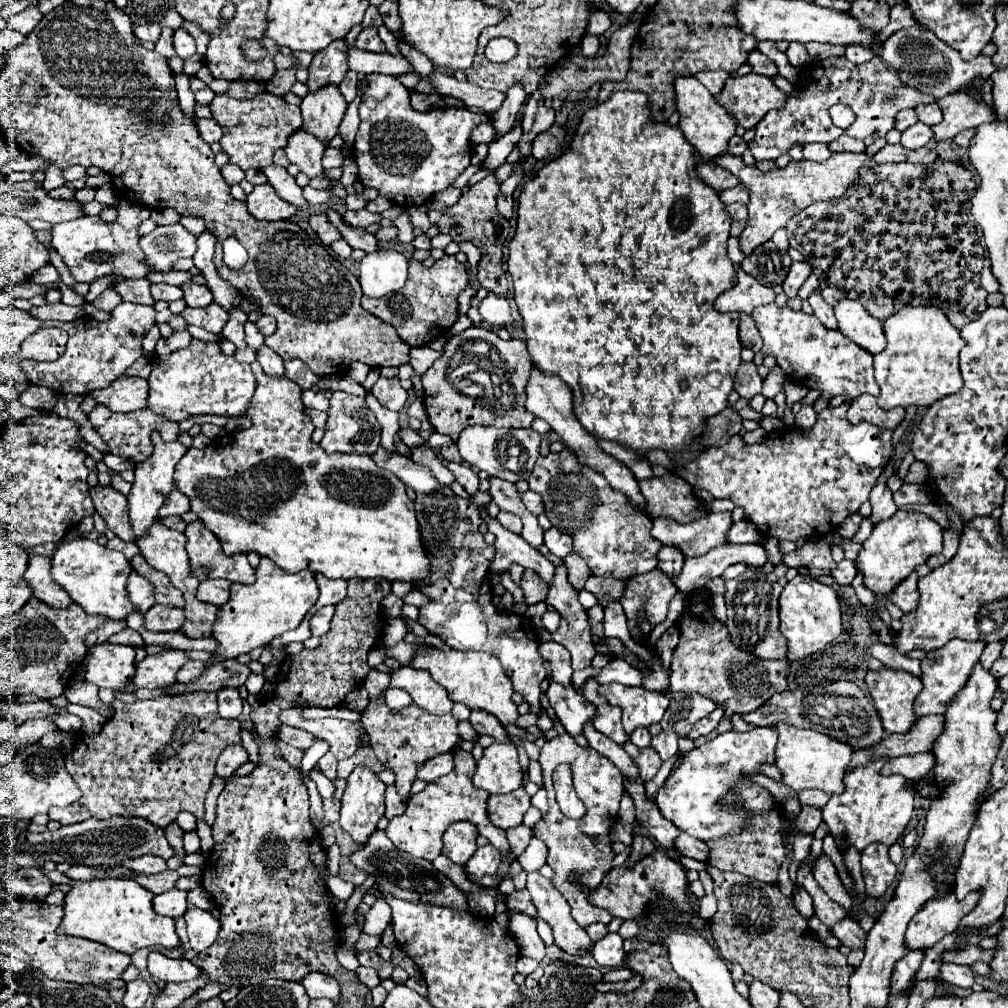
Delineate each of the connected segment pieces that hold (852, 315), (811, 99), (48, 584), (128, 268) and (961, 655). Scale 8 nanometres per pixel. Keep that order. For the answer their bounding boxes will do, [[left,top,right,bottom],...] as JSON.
[[834,299,886,355],[748,55,936,161],[24,553,72,607],[52,201,150,283],[914,639,984,717]]

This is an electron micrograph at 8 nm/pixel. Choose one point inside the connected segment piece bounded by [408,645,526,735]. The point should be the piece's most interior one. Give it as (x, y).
(476, 679)

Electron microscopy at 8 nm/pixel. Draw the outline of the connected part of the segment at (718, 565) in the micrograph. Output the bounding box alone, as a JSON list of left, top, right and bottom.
[672,545,766,593]

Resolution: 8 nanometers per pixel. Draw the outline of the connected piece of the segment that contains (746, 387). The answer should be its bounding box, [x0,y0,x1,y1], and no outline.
[734,363,762,399]

